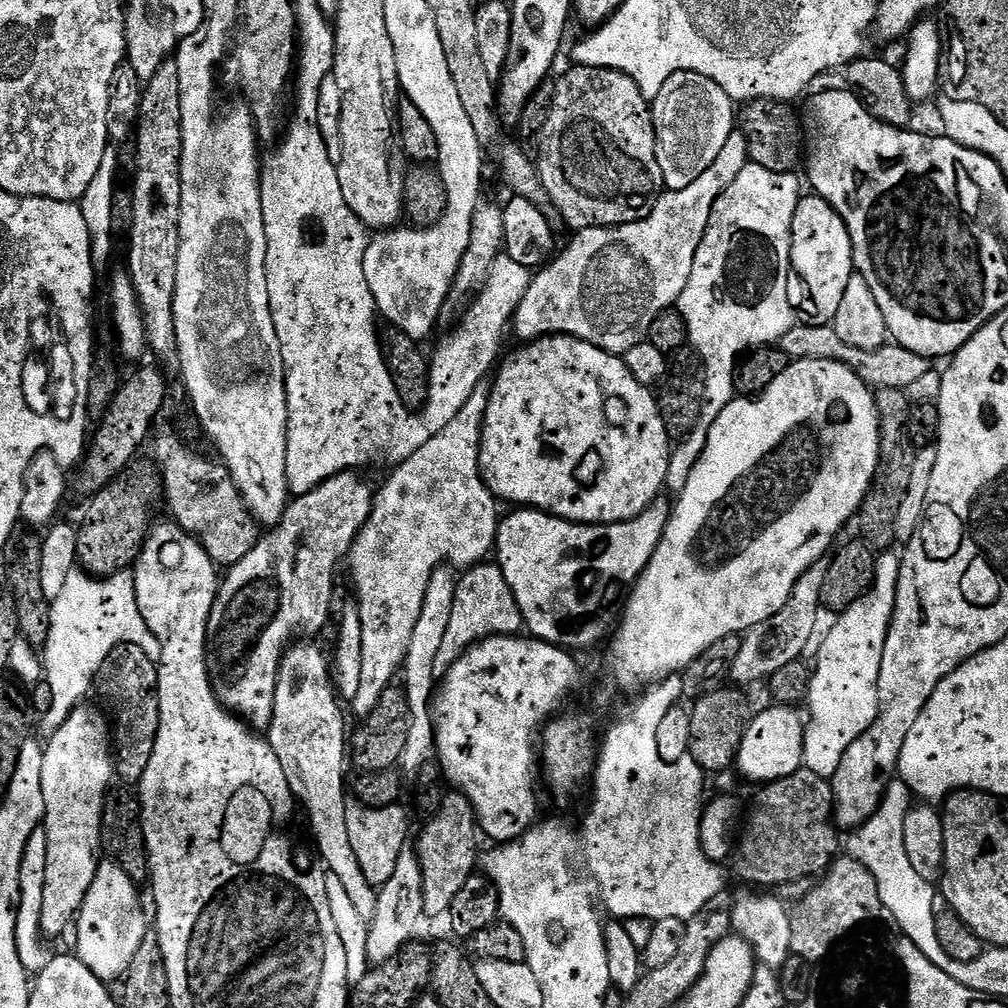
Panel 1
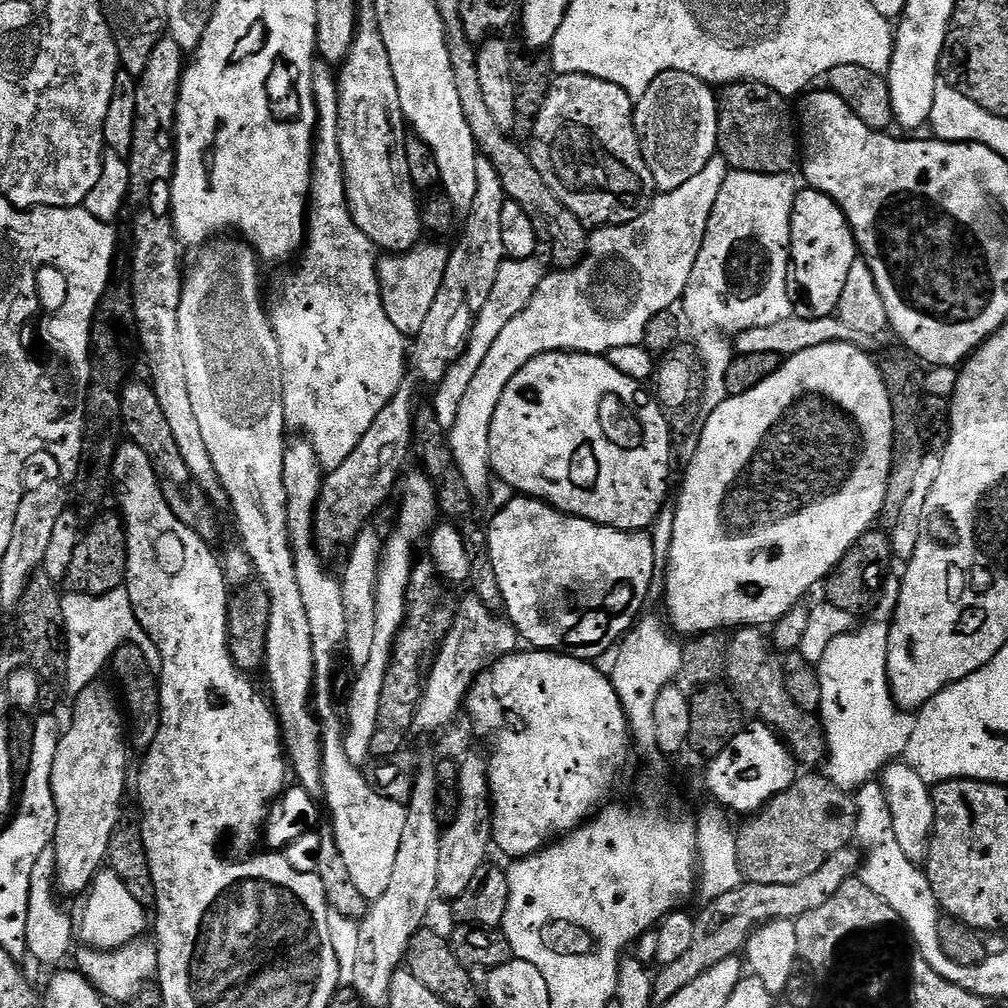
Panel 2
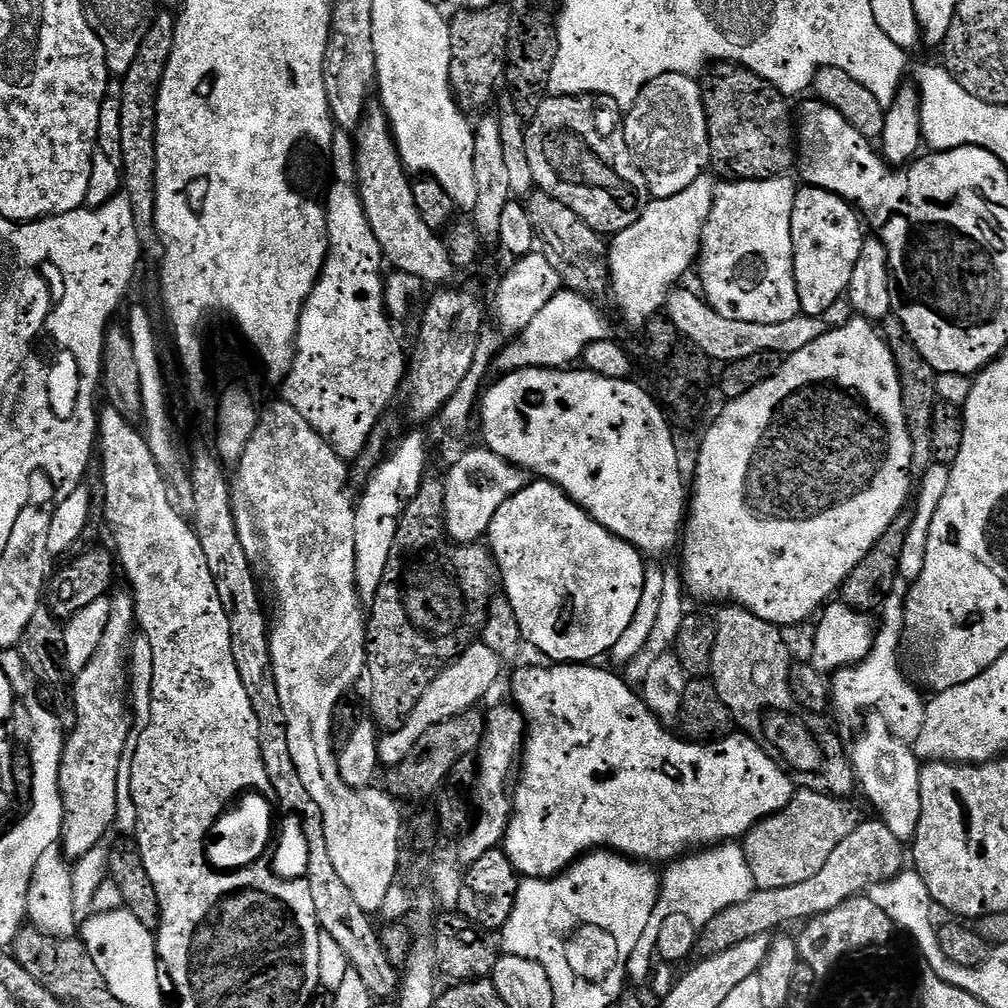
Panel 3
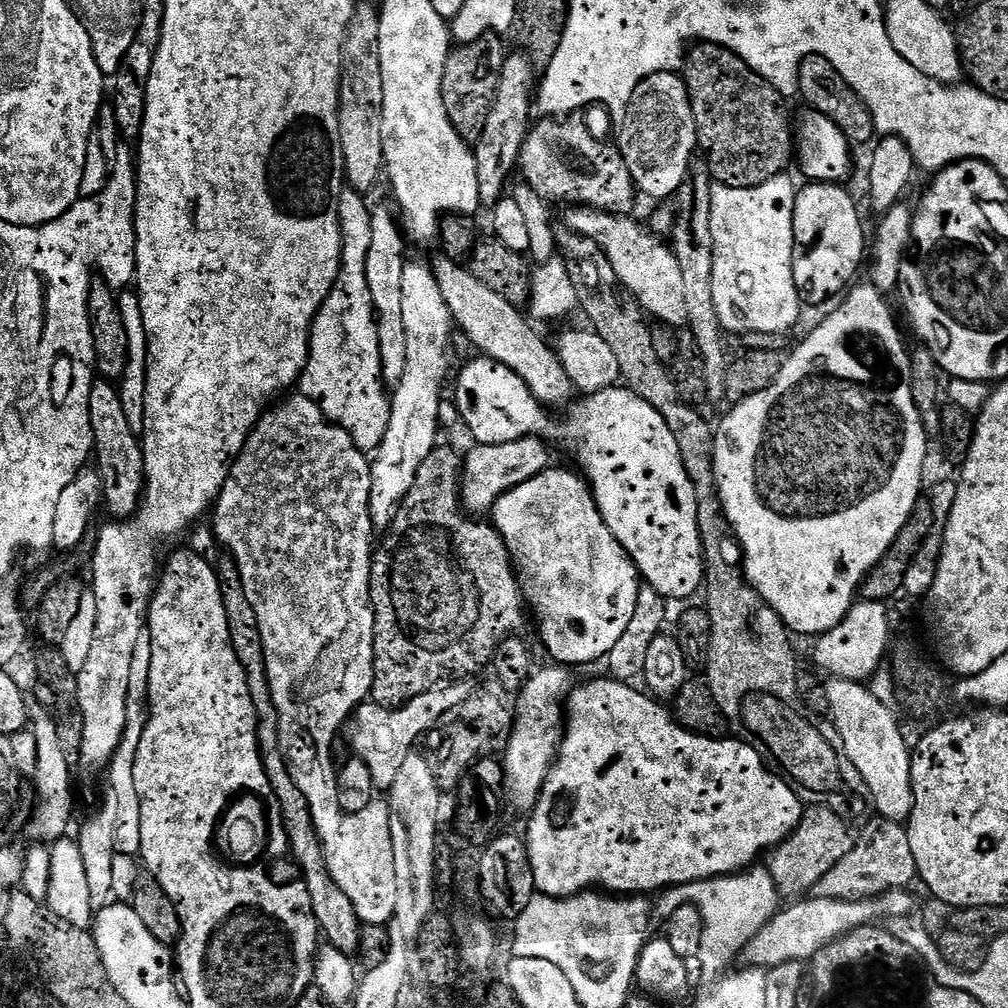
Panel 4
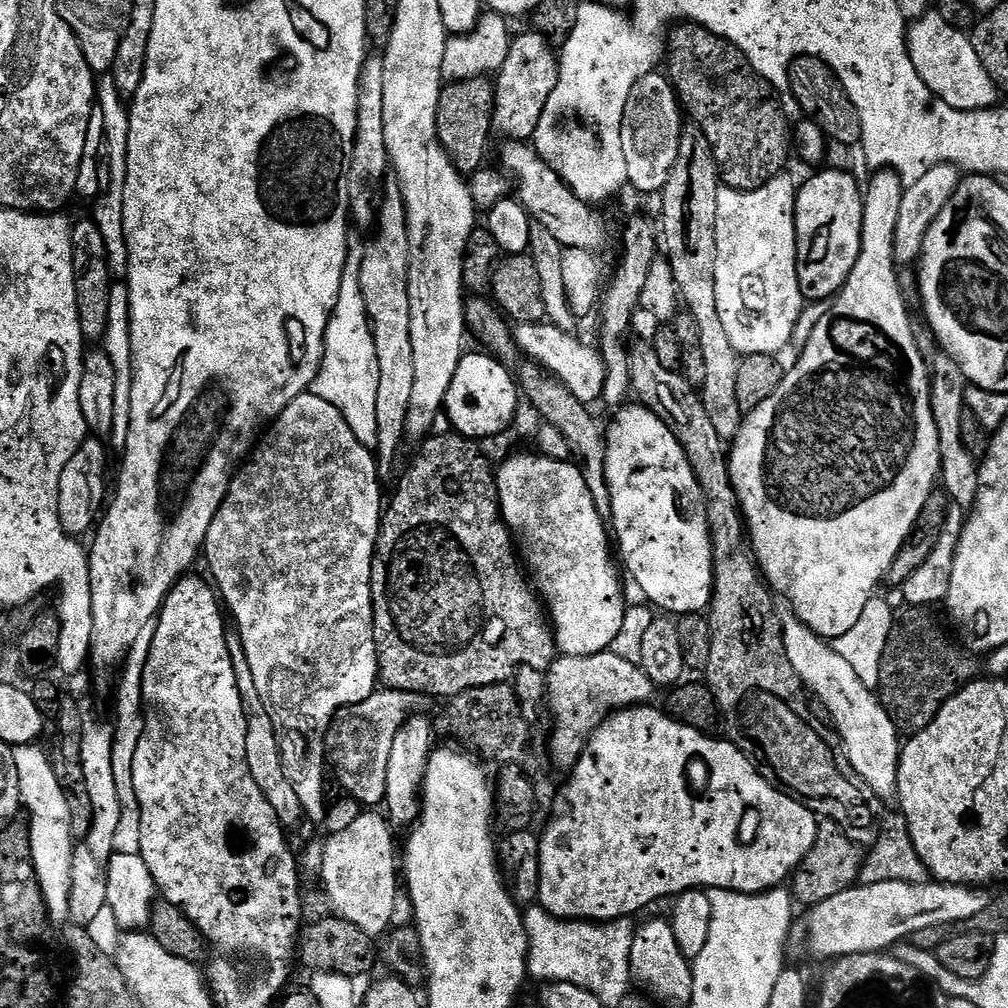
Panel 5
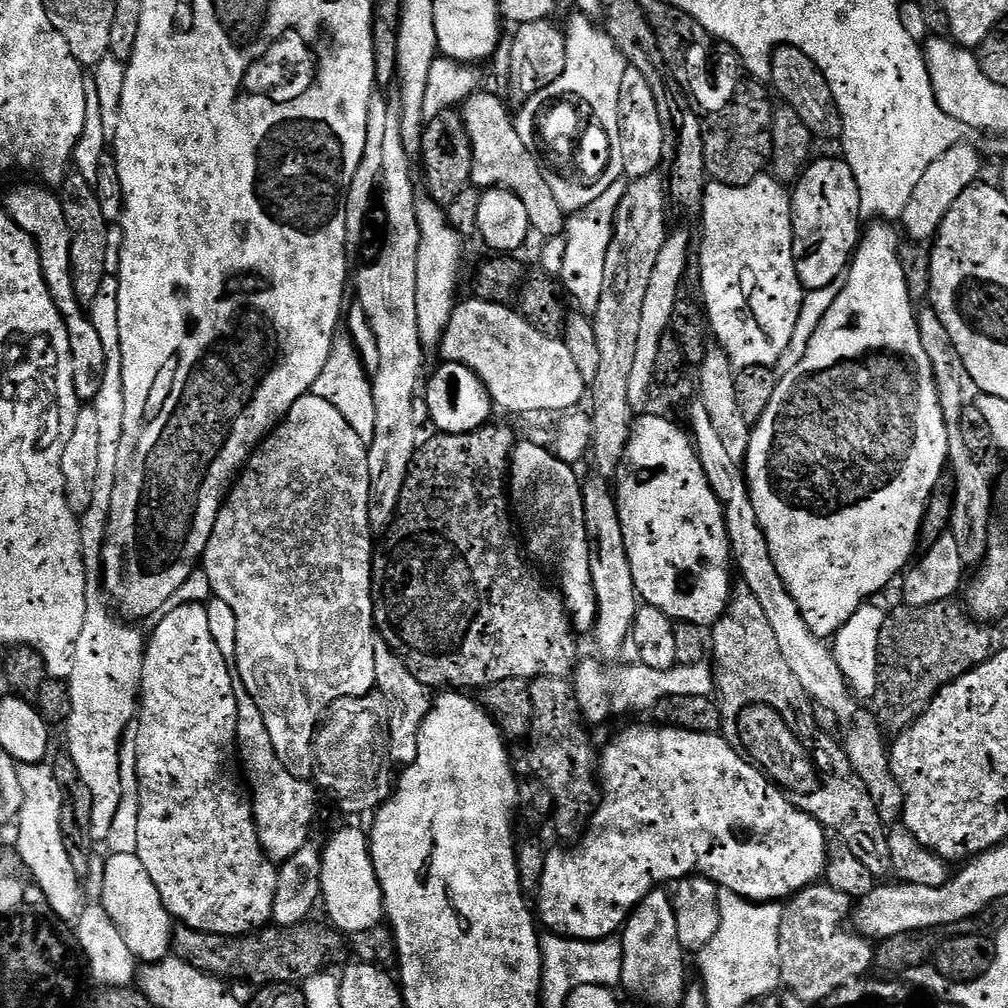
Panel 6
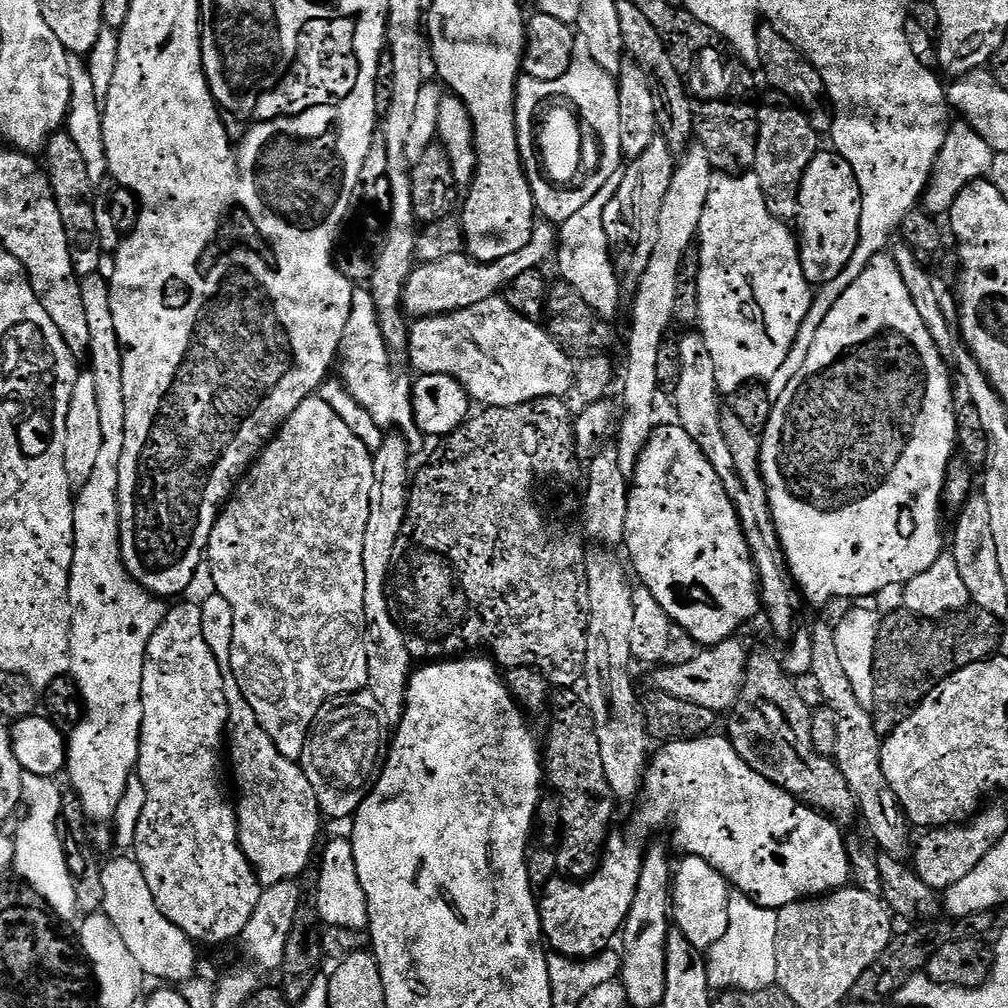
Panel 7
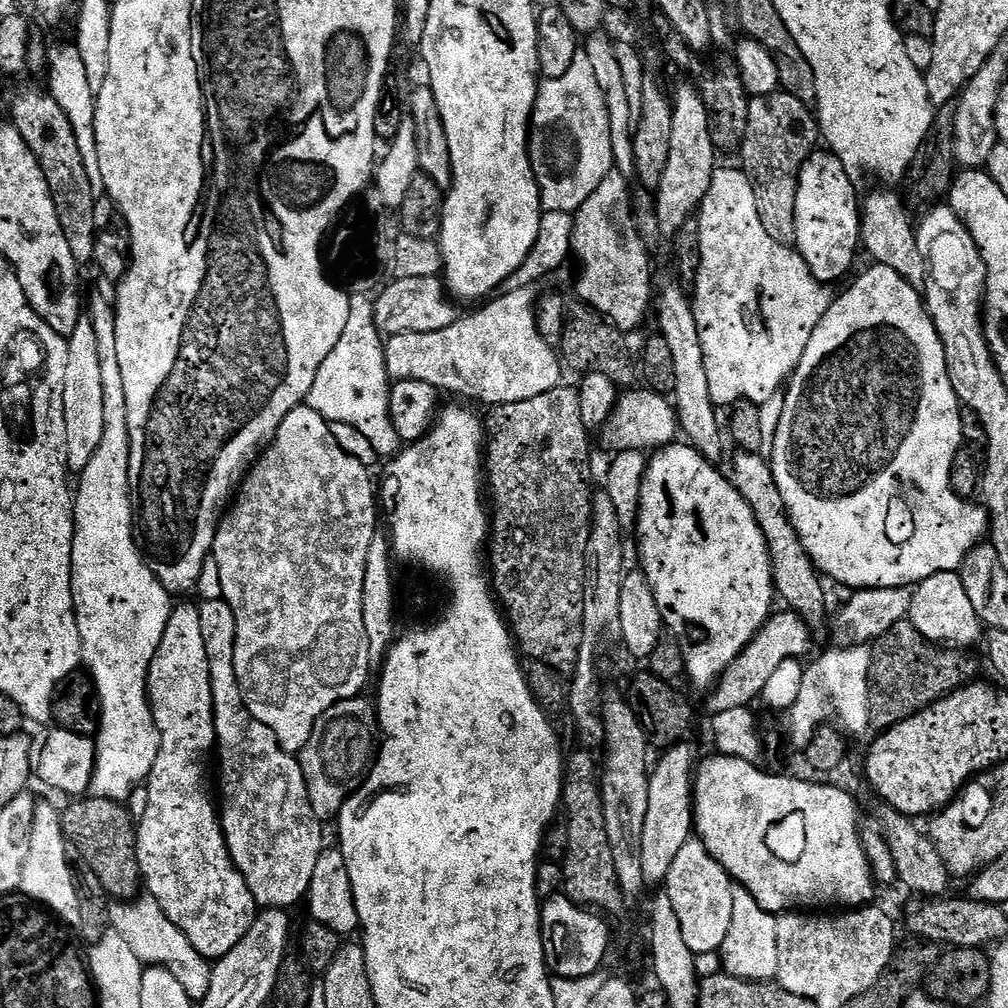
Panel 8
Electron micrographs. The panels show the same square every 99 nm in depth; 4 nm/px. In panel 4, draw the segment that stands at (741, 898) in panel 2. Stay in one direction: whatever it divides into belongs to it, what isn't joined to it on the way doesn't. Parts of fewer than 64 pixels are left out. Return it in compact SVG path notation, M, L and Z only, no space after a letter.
M883 818L869 819L864 829L859 829L856 845L812 888L811 895L818 899L871 900L883 897L885 892L907 889L908 884L916 884L916 863L910 850L908 829L901 821Z

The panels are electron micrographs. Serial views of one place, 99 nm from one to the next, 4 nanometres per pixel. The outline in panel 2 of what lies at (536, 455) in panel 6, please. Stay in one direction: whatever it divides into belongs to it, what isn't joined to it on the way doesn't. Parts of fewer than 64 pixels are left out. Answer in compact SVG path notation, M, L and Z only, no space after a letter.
M517 495L496 517L492 525L488 524L487 542L489 556L494 562L494 571L498 576L498 586L501 587L503 607L506 609L507 619L516 625L516 631L525 641L528 640L533 649L547 650L550 652L562 652L565 656L576 656L580 660L589 662L599 661L603 652L611 653L628 635L638 617L645 611L648 601L651 579L654 577L654 548L651 545L652 538L647 531L622 532L619 528L607 528L604 524L596 524L592 520L583 520L581 516L570 516L567 512L560 512L550 504L542 500L534 500L530 496Z

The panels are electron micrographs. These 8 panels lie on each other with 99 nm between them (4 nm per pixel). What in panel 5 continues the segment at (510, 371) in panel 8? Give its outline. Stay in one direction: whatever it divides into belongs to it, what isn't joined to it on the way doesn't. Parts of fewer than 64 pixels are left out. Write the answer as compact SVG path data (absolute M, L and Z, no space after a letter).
M541 322L533 324L523 329L524 337L519 337L518 344L524 347L524 352L528 356L533 356L542 367L545 373L551 374L560 383L564 384L566 390L574 398L589 406L595 405L595 400L599 401L604 395L604 383L606 382L606 366L604 359L600 357L599 351L595 347L587 348L577 337L570 332L558 330L553 324Z

